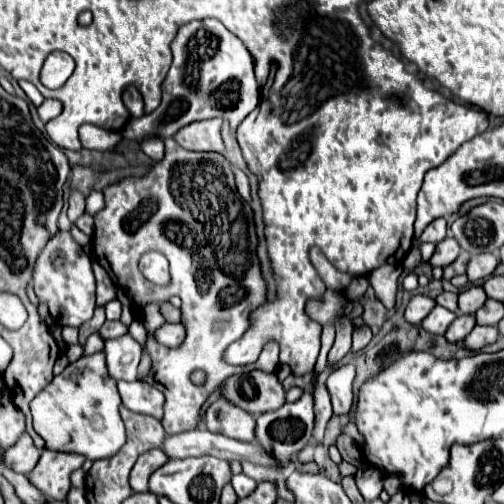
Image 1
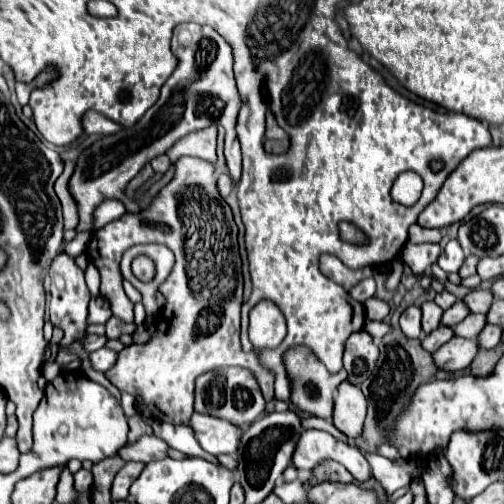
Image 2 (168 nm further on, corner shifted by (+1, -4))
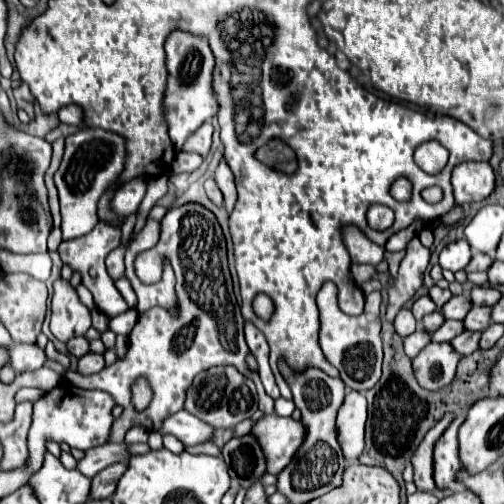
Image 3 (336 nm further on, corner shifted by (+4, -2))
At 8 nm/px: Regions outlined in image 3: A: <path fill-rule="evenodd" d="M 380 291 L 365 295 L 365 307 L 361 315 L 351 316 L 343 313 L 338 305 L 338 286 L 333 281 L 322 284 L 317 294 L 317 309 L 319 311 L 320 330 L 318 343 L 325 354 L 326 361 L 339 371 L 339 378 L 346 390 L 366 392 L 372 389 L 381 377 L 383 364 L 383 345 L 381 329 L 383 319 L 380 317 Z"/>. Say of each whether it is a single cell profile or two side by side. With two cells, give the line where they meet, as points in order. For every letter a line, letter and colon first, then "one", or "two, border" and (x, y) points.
A: one

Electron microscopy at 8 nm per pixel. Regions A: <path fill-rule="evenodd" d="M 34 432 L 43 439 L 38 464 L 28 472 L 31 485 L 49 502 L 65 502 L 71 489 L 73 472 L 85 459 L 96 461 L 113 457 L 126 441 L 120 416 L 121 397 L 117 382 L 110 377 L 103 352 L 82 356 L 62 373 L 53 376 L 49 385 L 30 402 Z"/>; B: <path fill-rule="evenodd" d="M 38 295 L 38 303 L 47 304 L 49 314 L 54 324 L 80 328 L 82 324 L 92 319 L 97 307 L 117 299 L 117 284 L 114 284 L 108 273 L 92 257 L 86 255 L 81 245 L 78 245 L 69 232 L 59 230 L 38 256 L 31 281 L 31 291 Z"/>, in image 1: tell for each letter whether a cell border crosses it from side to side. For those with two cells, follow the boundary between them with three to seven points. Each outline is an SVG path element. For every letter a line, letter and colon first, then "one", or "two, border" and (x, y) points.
A: two, border (43, 448), (81, 454), (85, 458)
B: two, border (93, 259), (91, 266), (95, 278), (94, 298), (97, 306)

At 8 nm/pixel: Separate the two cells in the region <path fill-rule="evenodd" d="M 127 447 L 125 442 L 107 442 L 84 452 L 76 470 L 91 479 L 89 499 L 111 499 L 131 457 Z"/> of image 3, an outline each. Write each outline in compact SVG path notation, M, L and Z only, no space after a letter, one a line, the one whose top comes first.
M107 442L95 448L87 449L84 452L84 457L77 462L76 470L92 479L109 465L118 462L127 463L131 457L127 447L128 445L125 442Z
M118 462L102 469L91 479L89 499L104 500L111 499L111 495L116 490L118 479L126 471L127 464Z

